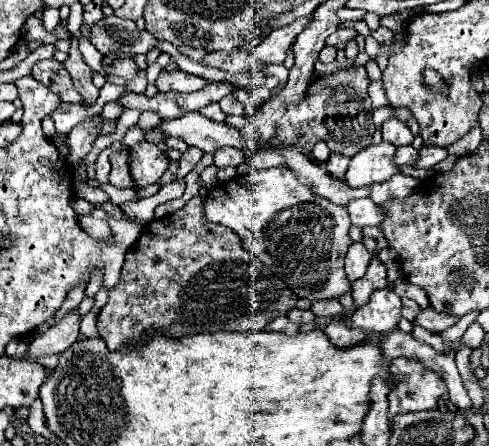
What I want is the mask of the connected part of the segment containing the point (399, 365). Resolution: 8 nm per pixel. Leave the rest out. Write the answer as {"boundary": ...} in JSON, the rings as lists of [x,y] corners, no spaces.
{"boundary":[[[398,357],[390,361],[392,375],[396,375],[396,387],[390,389],[388,419],[396,413],[434,409],[438,397],[446,393],[446,383],[418,359]]]}

